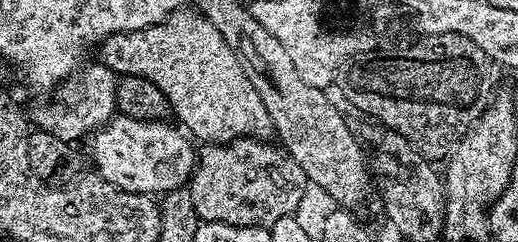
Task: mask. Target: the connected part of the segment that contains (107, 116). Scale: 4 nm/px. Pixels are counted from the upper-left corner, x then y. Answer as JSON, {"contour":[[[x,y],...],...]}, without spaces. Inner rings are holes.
{"contour":[[[91,62],[91,66],[83,65],[61,83],[53,95],[54,102],[48,103],[42,110],[41,129],[52,132],[52,136],[60,136],[60,140],[71,144],[77,143],[76,140],[82,133],[85,135],[87,132],[93,132],[102,123],[110,121],[118,110],[116,92],[119,75],[108,69],[103,62]]]}

